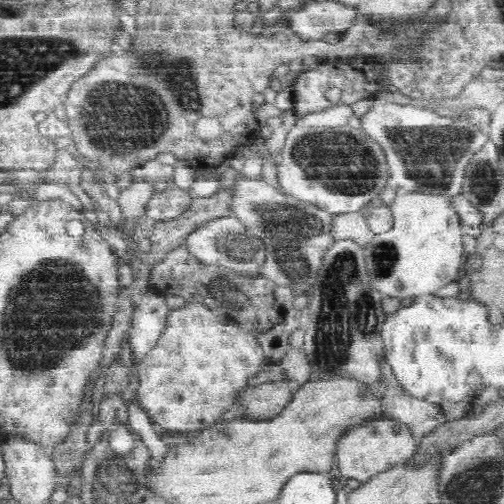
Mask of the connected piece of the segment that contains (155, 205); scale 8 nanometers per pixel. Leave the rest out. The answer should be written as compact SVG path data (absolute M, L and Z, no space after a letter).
M176 183L168 185L164 190L155 192L147 204L147 216L153 222L168 221L182 216L192 204L193 197Z

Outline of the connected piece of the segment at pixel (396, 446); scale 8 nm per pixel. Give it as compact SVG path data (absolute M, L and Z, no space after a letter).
M382 417L356 427L339 440L336 453L339 461L338 469L345 479L356 479L363 484L370 481L370 478L390 471L391 467L412 457L418 448L417 444L407 424Z

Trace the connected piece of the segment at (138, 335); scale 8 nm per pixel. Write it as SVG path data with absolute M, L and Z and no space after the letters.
M147 290L131 316L131 345L138 361L160 342L171 313L164 295Z

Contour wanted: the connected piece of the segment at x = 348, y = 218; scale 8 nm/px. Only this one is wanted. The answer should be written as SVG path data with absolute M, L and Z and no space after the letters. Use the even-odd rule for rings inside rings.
M362 211L346 213L340 218L336 216L333 219L332 229L334 238L352 239L360 247L365 247L376 236L362 215Z

